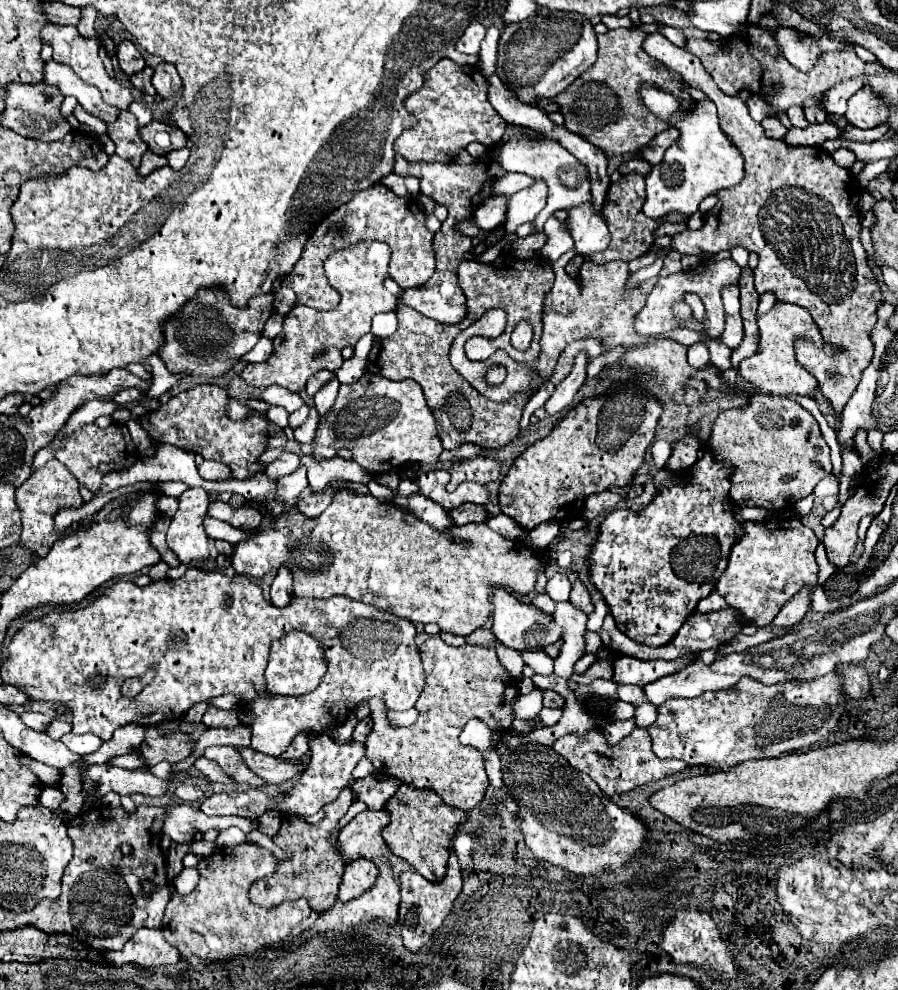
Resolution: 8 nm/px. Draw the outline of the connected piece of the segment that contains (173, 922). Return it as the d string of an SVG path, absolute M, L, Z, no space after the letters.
M244 842L238 846L218 846L208 858L198 864L200 882L192 894L174 898L166 906L162 920L164 938L178 948L182 956L196 956L200 960L234 960L238 956L250 956L260 948L276 948L284 942L292 930L310 916L312 908L304 898L294 902L282 902L276 908L260 908L250 902L250 886L274 874L278 860L266 848Z

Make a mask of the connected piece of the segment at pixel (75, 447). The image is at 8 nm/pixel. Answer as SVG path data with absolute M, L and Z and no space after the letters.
M114 422L104 430L98 428L96 424L86 424L80 430L64 436L60 448L56 450L56 460L60 460L82 486L86 486L94 496L98 496L102 478L114 470L114 460L120 460L120 458L126 460L126 456L132 454L132 450L134 450L134 444L126 424Z

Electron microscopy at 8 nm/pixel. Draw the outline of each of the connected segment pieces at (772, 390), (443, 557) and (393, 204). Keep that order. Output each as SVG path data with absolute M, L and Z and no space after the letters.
M776 302L774 308L768 314L758 318L758 326L760 326L758 352L740 362L740 370L738 370L740 376L750 380L752 384L756 384L762 394L778 394L778 396L802 394L802 396L810 396L814 392L820 392L820 386L818 386L816 378L812 374L808 374L794 360L794 340L796 338L808 338L818 346L824 344L824 340L820 336L820 330L816 328L808 310L798 308L794 304L782 304L782 302L778 304Z
M342 490L342 492L338 492L338 494L334 496L334 502L332 502L318 518L306 518L306 516L300 514L296 508L292 508L288 514L276 516L274 528L266 528L266 530L262 530L258 536L254 536L252 540L234 546L232 566L234 566L236 574L244 574L244 576L250 576L250 578L260 578L260 576L264 576L266 572L278 570L282 564L286 564L286 566L292 570L292 574L294 574L294 596L300 596L300 598L332 598L332 596L342 594L342 596L346 596L346 598L358 600L358 602L372 604L374 608L380 608L380 610L384 610L384 612L390 612L390 614L398 616L398 618L410 620L410 622L414 622L414 624L416 624L416 622L420 622L420 624L436 622L442 632L452 632L452 634L458 634L458 636L468 636L470 632L474 632L476 628L480 628L480 626L488 620L488 616L490 616L490 612L492 612L492 602L490 602L488 590L490 590L490 588L506 588L506 590L512 590L512 592L518 594L518 596L530 594L530 592L534 590L534 586L536 586L538 572L548 568L548 564L542 562L542 558L544 558L544 556L550 556L550 558L552 558L554 552L558 550L558 542L560 542L558 538L554 538L546 550L538 550L538 548L526 546L524 542L508 540L508 538L504 538L504 536L492 532L486 524L454 526L450 532L456 534L456 536L460 536L460 538L464 538L464 540L468 540L468 542L462 544L462 546L460 546L460 544L454 544L454 542L450 540L450 536L444 536L442 532L430 528L426 522L418 520L412 512L400 510L400 508L394 506L392 502L386 504L386 502L378 502L378 500L376 500L374 496L370 496L370 494L366 494L366 496L360 496L360 494L358 494L358 496L356 496L356 494L350 494L350 492L344 492L344 490Z
M374 184L372 188L366 188L364 192L358 192L348 204L334 210L310 236L308 244L304 246L304 252L300 260L296 262L294 270L288 274L288 278L282 278L280 286L288 286L296 292L296 304L308 304L320 310L332 310L340 302L340 294L330 288L326 272L322 270L324 260L342 248L348 248L352 244L358 244L362 240L380 240L386 242L392 250L388 276L398 282L402 290L416 288L418 284L424 284L432 272L434 272L434 248L432 238L434 234L426 228L426 214L420 210L416 198L400 198L390 188L382 184Z

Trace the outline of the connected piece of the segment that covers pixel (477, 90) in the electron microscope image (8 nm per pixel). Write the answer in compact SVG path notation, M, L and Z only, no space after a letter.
M442 58L424 76L422 90L408 100L408 110L418 118L418 128L404 130L394 150L408 160L440 160L452 162L470 142L494 146L506 130L504 120L488 100L488 82L476 66L460 66L450 58Z

